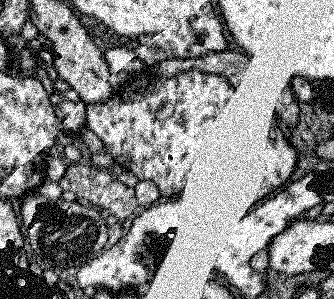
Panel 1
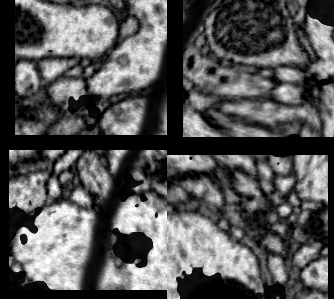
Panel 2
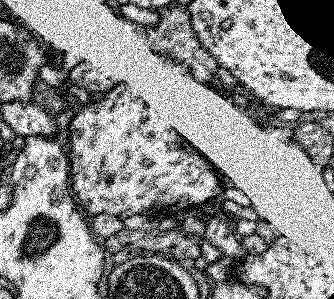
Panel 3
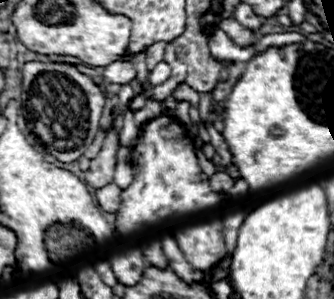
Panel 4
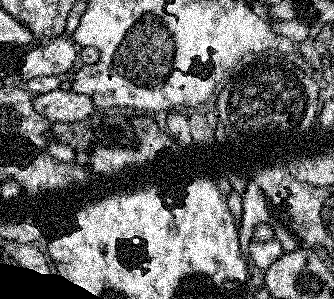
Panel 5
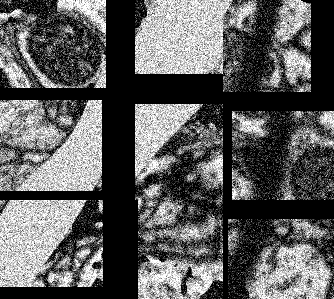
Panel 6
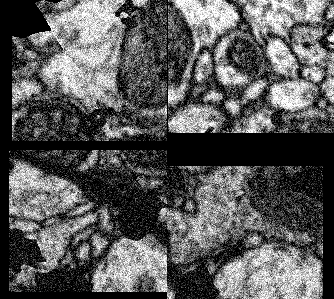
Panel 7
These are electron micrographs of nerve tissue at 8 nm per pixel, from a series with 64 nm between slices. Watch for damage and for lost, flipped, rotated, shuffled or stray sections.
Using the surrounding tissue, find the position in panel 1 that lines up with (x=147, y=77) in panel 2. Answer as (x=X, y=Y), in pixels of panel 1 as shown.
(x=256, y=215)

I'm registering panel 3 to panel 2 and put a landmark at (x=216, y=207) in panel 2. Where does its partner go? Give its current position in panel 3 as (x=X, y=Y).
(x=280, y=116)

